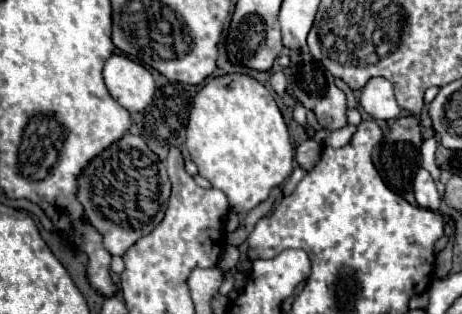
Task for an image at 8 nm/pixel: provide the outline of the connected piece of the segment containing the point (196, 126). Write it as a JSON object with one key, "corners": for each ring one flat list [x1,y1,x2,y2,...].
{"corners":[[235,72,211,78,193,98,193,108,189,112,185,132,185,146,189,150,191,160,197,164,199,174,207,178,213,188,219,188,227,194,231,210,237,214,245,214,255,208,271,194,271,188,281,186,291,176,295,152,289,140,289,130,283,120,283,114,273,94,249,74]]}

